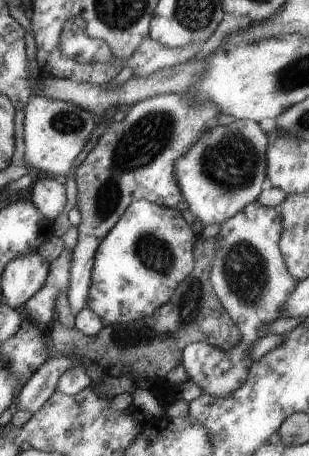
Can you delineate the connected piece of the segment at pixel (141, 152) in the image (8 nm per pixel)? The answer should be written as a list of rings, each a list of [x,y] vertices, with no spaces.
[[[159,94],[133,104],[124,119],[113,121],[98,137],[95,147],[85,157],[85,161],[75,171],[78,187],[76,206],[81,213],[78,228],[78,243],[70,265],[68,300],[74,314],[86,307],[96,255],[105,237],[116,227],[116,223],[136,200],[150,200],[163,207],[176,208],[180,213],[189,209],[188,201],[177,179],[176,162],[183,158],[201,137],[217,124],[222,111],[213,102],[195,98],[193,94]]]

